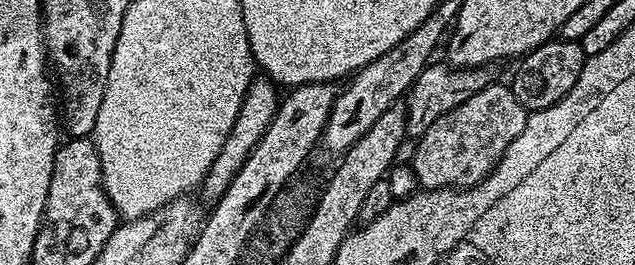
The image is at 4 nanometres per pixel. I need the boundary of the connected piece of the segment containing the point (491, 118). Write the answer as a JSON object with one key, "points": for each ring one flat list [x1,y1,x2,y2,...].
{"points":[[505,82,489,83,480,93,472,93,468,101,456,105,444,117,436,117,423,135,417,136,415,159,412,162,419,188,435,191,441,187,474,187,492,173,504,157,508,145,524,133,527,112,516,101]]}

